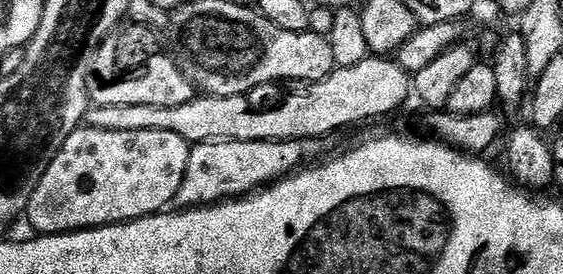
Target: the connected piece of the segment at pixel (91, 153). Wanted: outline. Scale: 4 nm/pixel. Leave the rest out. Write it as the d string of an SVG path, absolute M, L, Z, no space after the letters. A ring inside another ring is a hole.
M91 125L80 128L70 136L54 156L43 180L35 188L29 201L27 219L38 235L72 234L74 230L93 230L97 226L118 226L121 222L134 222L136 218L149 218L174 205L183 176L191 143L175 132L140 130L139 132L109 132Z

